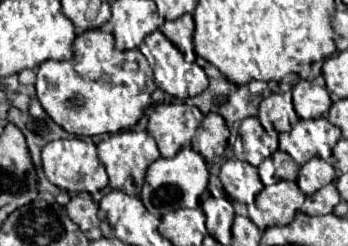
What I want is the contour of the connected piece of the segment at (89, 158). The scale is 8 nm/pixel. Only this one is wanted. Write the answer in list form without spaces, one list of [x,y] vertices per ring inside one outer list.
[[[57,139],[43,147],[43,169],[47,179],[57,185],[59,189],[65,189],[69,193],[91,193],[93,197],[101,197],[105,187],[109,185],[107,173],[103,163],[97,159],[95,143],[87,143],[83,139]]]

